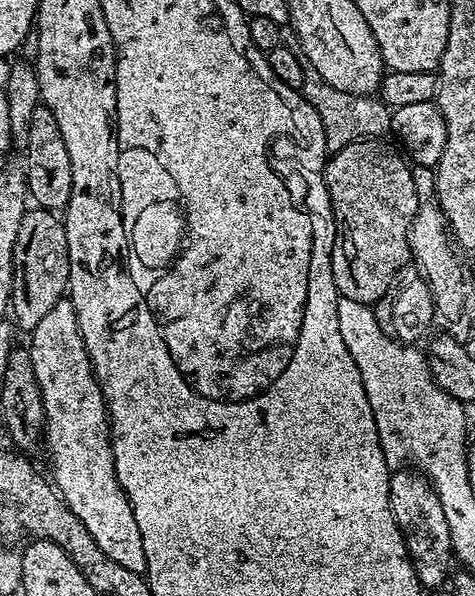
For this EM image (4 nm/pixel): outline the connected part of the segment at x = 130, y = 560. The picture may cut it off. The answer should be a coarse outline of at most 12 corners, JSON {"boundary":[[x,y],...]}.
{"boundary":[[72,302],[27,344],[51,483],[99,550],[144,573],[109,409]]}

